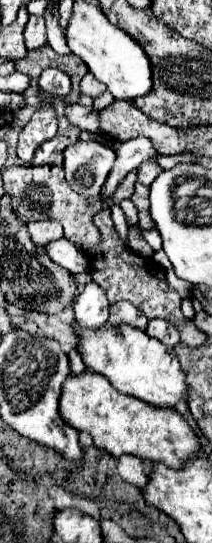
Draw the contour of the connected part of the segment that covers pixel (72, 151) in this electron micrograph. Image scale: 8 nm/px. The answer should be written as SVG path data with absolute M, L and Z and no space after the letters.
M77 140L65 148L65 178L81 196L99 196L99 190L115 162L115 152L109 146L91 140Z

